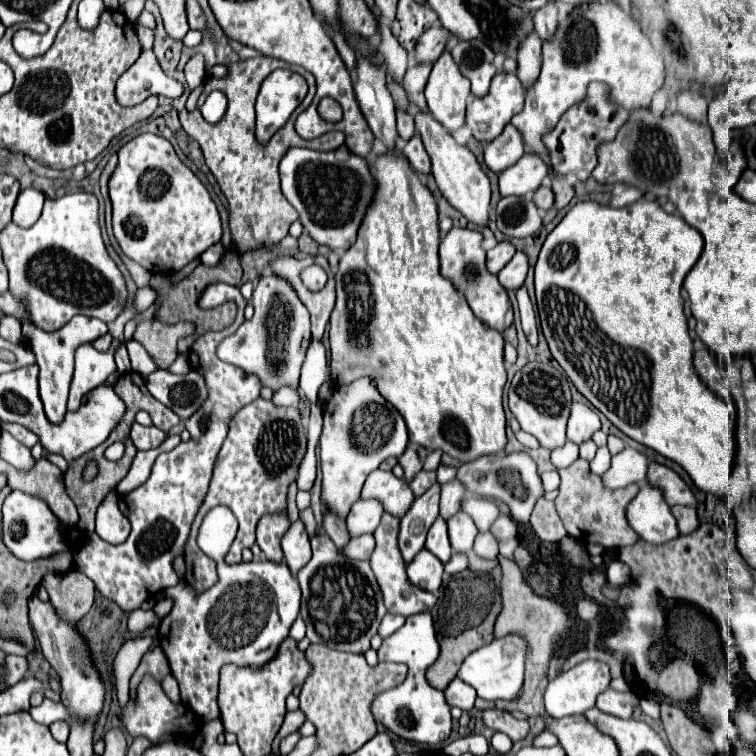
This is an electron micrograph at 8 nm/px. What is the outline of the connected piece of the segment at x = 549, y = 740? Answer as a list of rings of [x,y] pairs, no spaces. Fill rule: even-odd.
[[[541,730],[541,732],[535,734],[533,740],[531,740],[533,746],[553,746],[555,742],[557,742],[557,738],[555,738],[549,730]]]

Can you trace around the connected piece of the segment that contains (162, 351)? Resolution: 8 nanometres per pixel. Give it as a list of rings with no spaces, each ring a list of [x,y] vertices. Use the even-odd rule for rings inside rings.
[[[151,318],[143,324],[137,326],[135,340],[145,344],[147,352],[155,356],[155,362],[161,370],[169,370],[169,366],[177,358],[177,342],[179,338],[191,336],[195,332],[195,326],[189,322],[179,322],[179,324],[161,324],[157,318]]]

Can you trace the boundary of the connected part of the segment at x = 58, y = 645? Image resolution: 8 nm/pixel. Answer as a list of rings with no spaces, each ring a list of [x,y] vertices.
[[[31,596],[31,600],[29,600],[29,620],[35,628],[43,656],[49,660],[49,664],[61,678],[63,706],[69,710],[73,720],[83,720],[83,722],[93,720],[103,708],[105,688],[103,688],[99,674],[95,672],[95,668],[91,664],[89,648],[87,648],[85,640],[79,636],[75,624],[61,624],[61,620],[57,620],[57,614],[53,612],[53,606],[49,602],[41,602],[37,596]]]

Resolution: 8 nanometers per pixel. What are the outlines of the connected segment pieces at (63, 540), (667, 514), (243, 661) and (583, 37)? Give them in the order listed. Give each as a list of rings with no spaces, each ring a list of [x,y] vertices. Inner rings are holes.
[[[11,490],[5,498],[2,506],[3,516],[3,542],[11,550],[13,556],[19,560],[39,560],[49,558],[64,550],[70,550],[71,544],[67,535],[61,530],[59,519],[52,513],[47,504],[31,494],[25,494],[21,490]],[[15,526],[23,526],[23,536],[19,538],[19,530]]]
[[[643,484],[639,494],[631,500],[627,520],[641,540],[655,546],[667,544],[679,536],[675,516],[665,504],[661,492],[657,492],[657,488],[649,488],[649,484]]]
[[[225,560],[217,562],[219,580],[205,590],[203,594],[195,594],[187,582],[179,582],[171,588],[163,590],[165,598],[173,600],[173,610],[161,620],[159,626],[159,642],[169,660],[171,674],[179,682],[181,702],[195,710],[205,722],[219,718],[217,706],[217,676],[223,664],[239,664],[239,666],[261,666],[269,658],[277,654],[279,644],[289,636],[289,628],[299,614],[301,590],[297,578],[291,574],[285,562],[271,560],[251,560],[239,564],[227,564]]]
[[[597,2],[591,4],[587,10],[579,10],[567,16],[563,24],[559,24],[559,30],[553,38],[553,42],[543,42],[543,68],[537,78],[537,82],[525,92],[525,108],[513,116],[511,124],[519,130],[525,150],[541,156],[545,164],[549,166],[549,150],[543,144],[543,136],[551,132],[557,126],[557,120],[561,114],[577,104],[577,100],[585,98],[585,88],[589,82],[605,82],[611,88],[611,100],[621,104],[623,108],[637,110],[637,108],[647,108],[651,102],[651,96],[663,86],[665,80],[665,64],[661,54],[653,48],[645,32],[639,28],[639,22],[631,16],[627,16],[617,4],[613,2]]]

